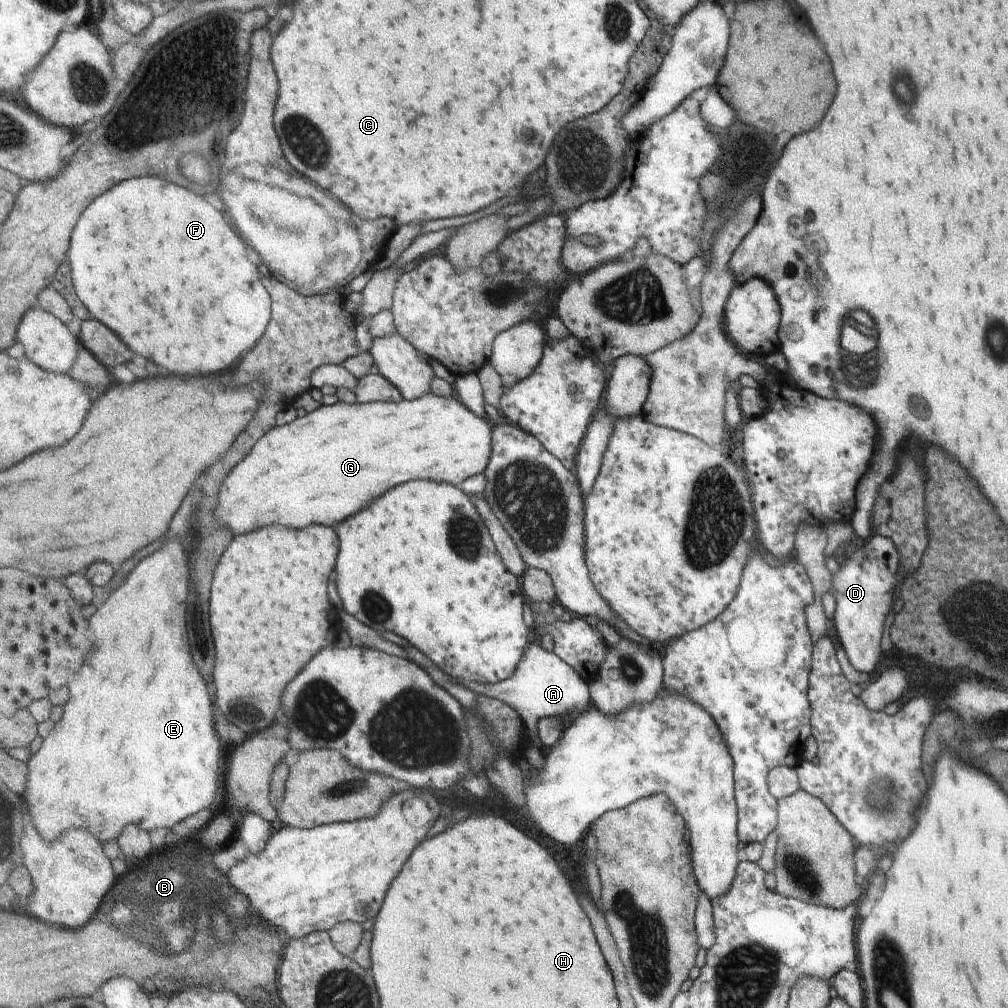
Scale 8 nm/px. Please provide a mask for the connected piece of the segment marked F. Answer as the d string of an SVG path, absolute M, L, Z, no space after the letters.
M156 176L135 177L120 182L96 198L85 209L81 222L77 223L77 230L72 232L72 244L67 260L72 266L74 287L81 302L91 311L99 322L108 326L133 352L145 356L147 360L167 368L171 374L179 376L212 376L231 368L239 356L248 353L263 337L272 320L272 295L268 287L261 282L261 272L247 256L245 242L237 236L237 232L229 226L225 216L211 206L211 203L192 185L182 187Z

